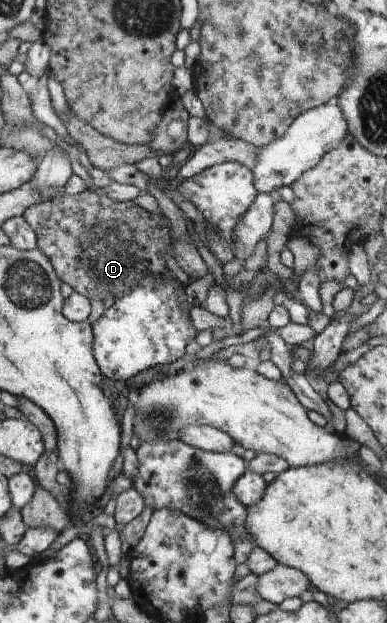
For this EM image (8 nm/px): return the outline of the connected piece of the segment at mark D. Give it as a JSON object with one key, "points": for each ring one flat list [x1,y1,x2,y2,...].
{"points":[[85,189,81,193,76,193,75,195,62,195,56,199,32,205,26,210,23,216,39,236,37,246,46,256,49,256,58,276,61,277,61,280,72,286,74,292,79,292,80,294,87,296,90,300,98,298,103,301,106,300,108,296,121,298,126,296,126,293,129,293,131,289,136,287,144,279,155,277,156,284,158,284,158,281,161,280,162,276,166,274,166,272,170,272,162,258,162,252,170,254,174,253,174,238,172,237,172,228,169,220,159,210,157,212,148,212,148,210,144,210,144,208,141,208,133,201,120,202,112,200,106,193,99,193,94,189]]}

